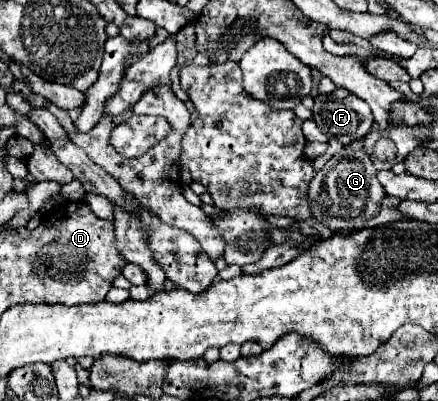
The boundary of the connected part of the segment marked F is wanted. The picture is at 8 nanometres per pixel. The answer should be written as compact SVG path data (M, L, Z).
M336 88L330 96L316 96L314 100L312 112L318 128L344 146L364 138L376 124L368 104L342 88Z

